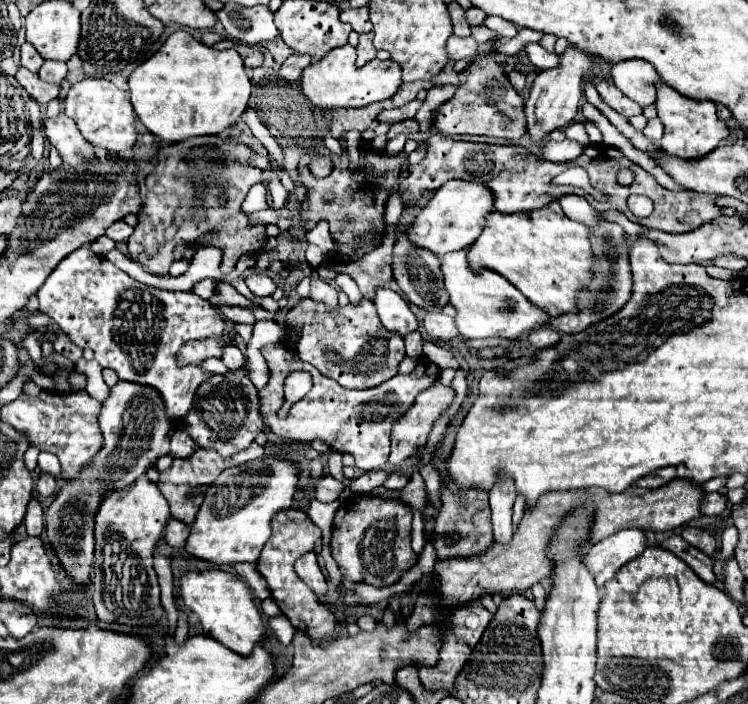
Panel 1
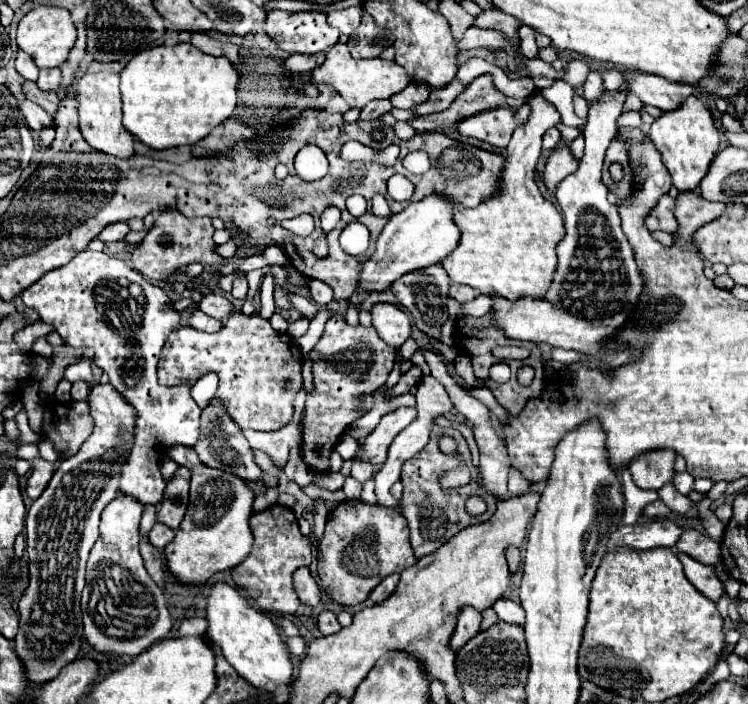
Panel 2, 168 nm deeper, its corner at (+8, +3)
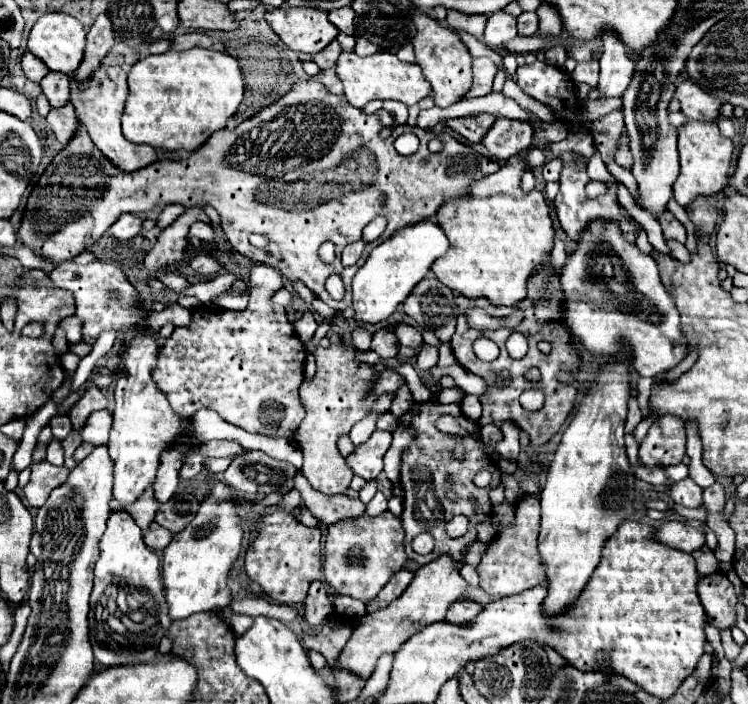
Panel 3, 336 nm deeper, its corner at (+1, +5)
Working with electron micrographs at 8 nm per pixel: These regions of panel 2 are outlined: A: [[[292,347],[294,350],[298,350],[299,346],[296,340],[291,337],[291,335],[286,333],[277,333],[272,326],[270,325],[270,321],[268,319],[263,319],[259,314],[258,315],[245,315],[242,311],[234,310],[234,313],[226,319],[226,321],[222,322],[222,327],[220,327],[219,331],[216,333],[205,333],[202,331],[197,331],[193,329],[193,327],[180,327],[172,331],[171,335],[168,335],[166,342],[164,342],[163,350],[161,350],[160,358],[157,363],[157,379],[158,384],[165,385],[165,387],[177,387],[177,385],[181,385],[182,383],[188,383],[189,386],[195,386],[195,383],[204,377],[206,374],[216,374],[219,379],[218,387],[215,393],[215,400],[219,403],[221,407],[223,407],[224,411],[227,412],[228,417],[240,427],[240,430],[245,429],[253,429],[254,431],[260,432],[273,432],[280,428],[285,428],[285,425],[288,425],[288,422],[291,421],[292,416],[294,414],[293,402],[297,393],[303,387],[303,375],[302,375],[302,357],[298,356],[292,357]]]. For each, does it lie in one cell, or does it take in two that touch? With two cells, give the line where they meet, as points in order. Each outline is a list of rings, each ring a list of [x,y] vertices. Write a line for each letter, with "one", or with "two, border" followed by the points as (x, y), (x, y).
A: one

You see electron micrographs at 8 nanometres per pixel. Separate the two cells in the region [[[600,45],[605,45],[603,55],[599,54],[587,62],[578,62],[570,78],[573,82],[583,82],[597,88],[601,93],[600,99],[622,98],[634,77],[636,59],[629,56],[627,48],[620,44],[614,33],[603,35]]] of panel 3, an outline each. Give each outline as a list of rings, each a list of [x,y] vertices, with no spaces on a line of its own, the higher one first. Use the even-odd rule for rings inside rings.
[[[614,33],[603,35],[600,45],[605,45],[603,55],[598,55],[600,78],[597,91],[601,93],[600,99],[622,98],[634,77],[636,59],[629,56],[627,48],[620,44]]]
[[[597,56],[587,62],[578,62],[574,69],[570,76],[573,82],[583,82],[587,83],[589,87],[597,88],[600,78],[600,66]]]

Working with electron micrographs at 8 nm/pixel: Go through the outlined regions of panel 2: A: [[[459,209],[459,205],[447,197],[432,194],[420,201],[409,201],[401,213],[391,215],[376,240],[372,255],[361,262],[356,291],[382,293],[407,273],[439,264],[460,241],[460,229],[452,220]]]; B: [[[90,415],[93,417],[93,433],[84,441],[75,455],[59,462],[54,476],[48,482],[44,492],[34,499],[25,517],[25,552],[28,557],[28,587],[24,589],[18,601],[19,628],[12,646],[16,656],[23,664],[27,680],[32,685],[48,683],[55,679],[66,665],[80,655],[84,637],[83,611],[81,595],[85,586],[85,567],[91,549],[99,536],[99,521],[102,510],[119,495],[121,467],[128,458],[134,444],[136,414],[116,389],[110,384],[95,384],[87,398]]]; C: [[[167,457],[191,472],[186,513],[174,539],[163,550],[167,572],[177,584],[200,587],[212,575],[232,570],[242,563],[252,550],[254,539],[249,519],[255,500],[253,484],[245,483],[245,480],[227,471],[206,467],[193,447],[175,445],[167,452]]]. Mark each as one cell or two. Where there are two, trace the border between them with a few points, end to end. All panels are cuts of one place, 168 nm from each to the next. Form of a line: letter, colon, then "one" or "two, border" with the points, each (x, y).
A: one
B: one
C: one

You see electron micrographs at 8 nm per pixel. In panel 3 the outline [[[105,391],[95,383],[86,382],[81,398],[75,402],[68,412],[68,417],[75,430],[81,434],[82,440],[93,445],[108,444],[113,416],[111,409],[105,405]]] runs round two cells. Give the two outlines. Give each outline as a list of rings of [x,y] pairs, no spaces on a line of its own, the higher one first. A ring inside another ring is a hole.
[[[86,382],[86,388],[81,394],[81,398],[75,402],[68,412],[68,417],[73,424],[75,430],[79,430],[84,425],[87,416],[94,411],[106,410],[108,405],[105,405],[105,391],[100,390],[95,383]]]
[[[111,409],[98,410],[87,416],[86,421],[78,432],[82,440],[93,445],[108,444],[111,426],[113,425],[113,416]]]

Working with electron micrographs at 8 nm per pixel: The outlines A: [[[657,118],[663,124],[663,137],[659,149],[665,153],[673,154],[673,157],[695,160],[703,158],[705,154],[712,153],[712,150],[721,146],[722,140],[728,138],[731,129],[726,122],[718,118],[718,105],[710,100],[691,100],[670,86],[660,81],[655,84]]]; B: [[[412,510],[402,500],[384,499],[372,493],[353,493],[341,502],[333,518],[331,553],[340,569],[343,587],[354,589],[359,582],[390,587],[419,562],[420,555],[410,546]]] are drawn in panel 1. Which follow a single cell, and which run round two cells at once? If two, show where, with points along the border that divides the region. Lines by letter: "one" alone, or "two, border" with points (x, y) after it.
A: one
B: one

